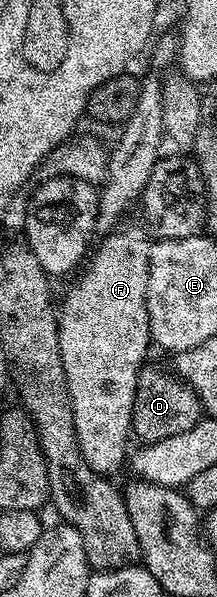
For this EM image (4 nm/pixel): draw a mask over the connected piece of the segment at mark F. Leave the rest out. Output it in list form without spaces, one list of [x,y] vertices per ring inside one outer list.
[[[118,225],[116,228],[108,231],[104,235],[105,238],[101,242],[101,247],[97,251],[92,251],[91,257],[88,259],[89,271],[86,272],[85,278],[81,278],[74,284],[73,288],[66,294],[65,303],[60,303],[59,317],[57,319],[57,331],[59,332],[59,356],[63,364],[63,372],[65,373],[65,386],[69,389],[69,407],[73,409],[73,427],[77,433],[77,443],[79,444],[79,452],[83,452],[83,460],[87,460],[87,464],[91,464],[94,474],[102,476],[114,476],[121,470],[121,465],[126,465],[129,450],[129,438],[131,439],[131,431],[133,428],[133,405],[135,404],[135,392],[137,391],[137,377],[141,371],[141,367],[146,365],[147,358],[145,353],[151,350],[151,339],[149,336],[149,317],[147,316],[147,280],[149,279],[149,248],[150,239],[145,239],[147,230],[144,225],[125,226]]]

